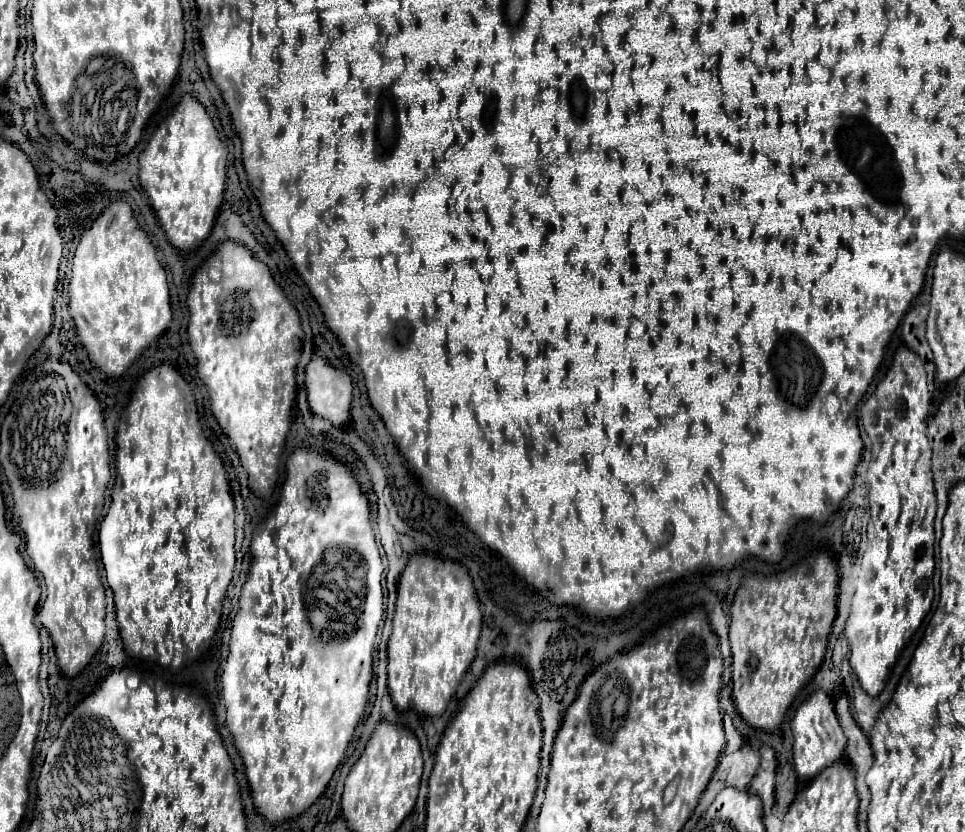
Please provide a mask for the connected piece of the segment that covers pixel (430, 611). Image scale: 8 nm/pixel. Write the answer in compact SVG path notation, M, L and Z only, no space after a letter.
M413 554L399 578L397 608L393 616L393 632L387 644L387 682L389 696L399 712L415 710L423 716L441 716L455 696L463 674L477 656L477 642L481 634L481 606L475 596L471 576L465 566L439 560L429 554Z

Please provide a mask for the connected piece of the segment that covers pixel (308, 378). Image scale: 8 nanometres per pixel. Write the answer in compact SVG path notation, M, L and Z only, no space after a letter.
M313 354L305 374L305 388L309 408L315 416L341 428L351 424L353 384L349 374L343 374L341 370L329 366L319 354Z

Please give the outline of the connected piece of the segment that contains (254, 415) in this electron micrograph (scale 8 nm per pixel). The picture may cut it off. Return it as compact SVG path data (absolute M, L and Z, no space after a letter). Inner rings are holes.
M231 240L221 242L217 252L209 256L193 276L187 306L191 312L187 328L189 344L197 358L197 374L209 392L213 416L239 454L239 460L249 474L251 492L269 498L279 478L279 458L289 434L291 410L297 396L295 368L305 340L299 312L273 282L269 268L245 246Z

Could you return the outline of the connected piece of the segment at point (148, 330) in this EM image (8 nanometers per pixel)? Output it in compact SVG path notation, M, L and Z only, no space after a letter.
M125 200L113 202L83 234L73 256L69 312L89 360L109 378L121 378L171 324L167 274Z

